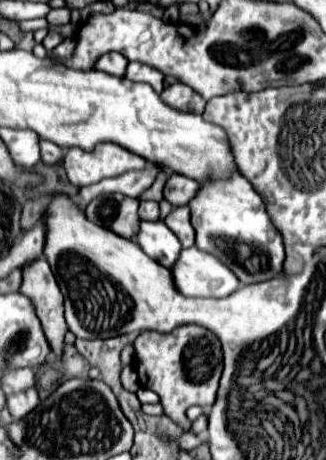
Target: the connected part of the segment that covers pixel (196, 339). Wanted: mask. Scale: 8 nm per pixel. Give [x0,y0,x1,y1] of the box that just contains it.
[133,324,223,430]

